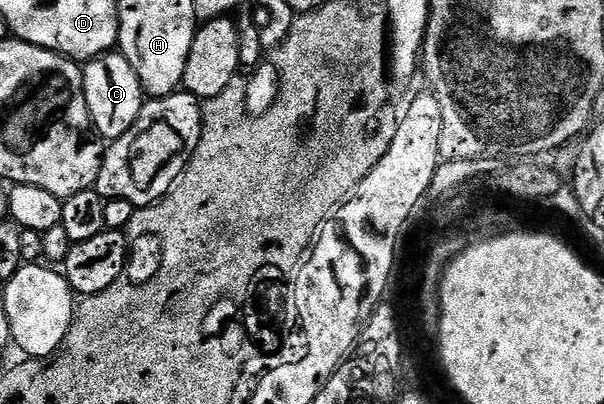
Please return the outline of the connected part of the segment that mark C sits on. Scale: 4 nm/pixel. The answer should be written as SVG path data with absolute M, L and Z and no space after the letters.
M120 51L107 52L103 56L97 56L84 65L81 73L85 97L87 98L87 110L89 118L93 121L96 135L102 141L112 142L117 140L139 118L139 110L143 103L141 83L127 58Z

